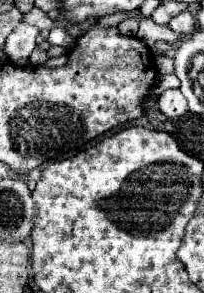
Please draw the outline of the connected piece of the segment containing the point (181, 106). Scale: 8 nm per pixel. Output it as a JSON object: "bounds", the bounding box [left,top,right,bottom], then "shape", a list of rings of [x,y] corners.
{"bounds":[158,89,188,119],"shape":[[[168,89],[160,95],[158,99],[158,109],[168,117],[168,119],[178,119],[188,113],[188,103],[186,97],[180,93],[180,89]]]}

